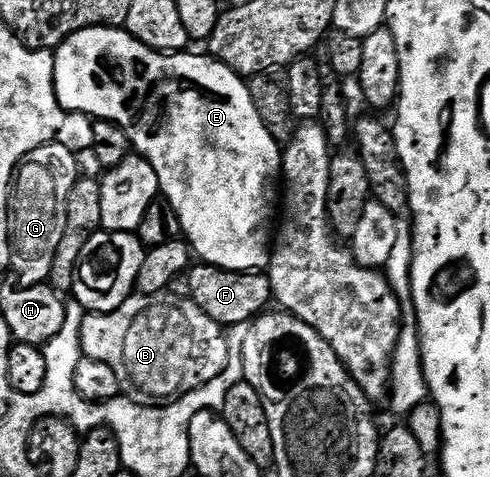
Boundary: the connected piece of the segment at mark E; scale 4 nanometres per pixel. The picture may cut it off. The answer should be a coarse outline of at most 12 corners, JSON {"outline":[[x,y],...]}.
{"outline":[[115,26],[53,55],[202,263],[261,272],[282,143],[248,81]]}

